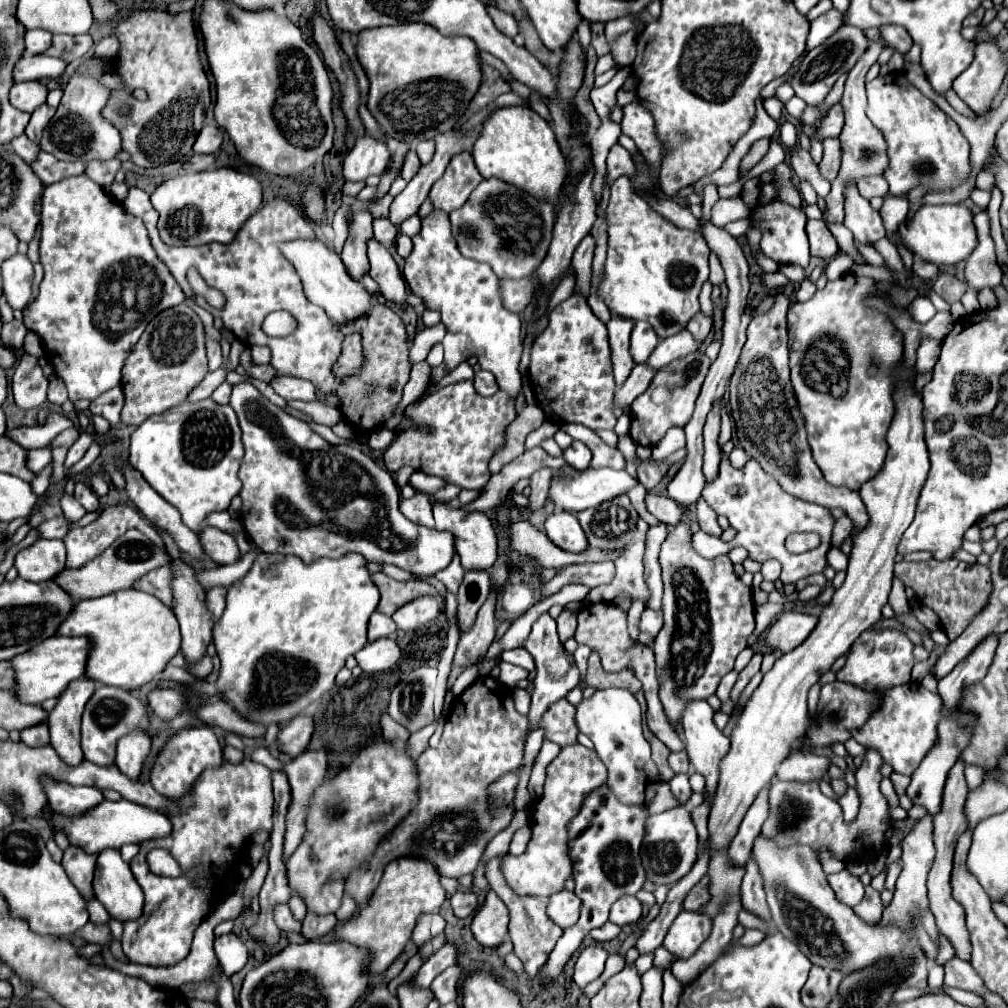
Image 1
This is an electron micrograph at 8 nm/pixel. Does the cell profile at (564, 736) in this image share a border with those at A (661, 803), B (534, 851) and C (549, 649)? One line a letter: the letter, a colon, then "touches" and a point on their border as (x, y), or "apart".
A: apart
B: touches (570, 746)
C: touches (547, 709)

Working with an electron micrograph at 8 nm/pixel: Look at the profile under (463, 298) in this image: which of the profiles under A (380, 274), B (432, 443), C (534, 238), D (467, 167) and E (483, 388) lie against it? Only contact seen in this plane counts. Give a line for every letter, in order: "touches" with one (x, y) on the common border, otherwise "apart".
A: touches (405, 280)
B: touches (507, 395)
C: touches (469, 257)
D: touches (442, 211)
E: touches (494, 377)

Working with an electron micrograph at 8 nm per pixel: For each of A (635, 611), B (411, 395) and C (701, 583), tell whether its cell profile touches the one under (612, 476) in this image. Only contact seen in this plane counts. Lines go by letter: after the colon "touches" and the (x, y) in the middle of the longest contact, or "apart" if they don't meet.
A: apart
B: apart
C: apart

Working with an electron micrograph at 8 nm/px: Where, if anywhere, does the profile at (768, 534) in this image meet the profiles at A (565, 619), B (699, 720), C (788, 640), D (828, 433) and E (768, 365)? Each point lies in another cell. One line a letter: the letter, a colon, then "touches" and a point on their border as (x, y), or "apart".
A: apart
B: apart
C: apart
D: apart
E: touches (783, 489)

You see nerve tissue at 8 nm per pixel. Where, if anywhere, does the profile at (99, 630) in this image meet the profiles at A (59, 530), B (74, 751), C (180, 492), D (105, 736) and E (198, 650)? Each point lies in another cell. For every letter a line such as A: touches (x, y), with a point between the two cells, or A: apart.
A: apart
B: touches (91, 680)
C: apart
D: touches (116, 687)
E: touches (179, 627)

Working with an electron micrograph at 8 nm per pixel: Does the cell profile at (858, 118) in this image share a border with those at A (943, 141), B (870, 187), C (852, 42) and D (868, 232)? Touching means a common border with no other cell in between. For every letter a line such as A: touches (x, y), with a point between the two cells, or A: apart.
A: touches (876, 127)
B: touches (868, 176)
C: touches (861, 57)
D: touches (844, 201)

